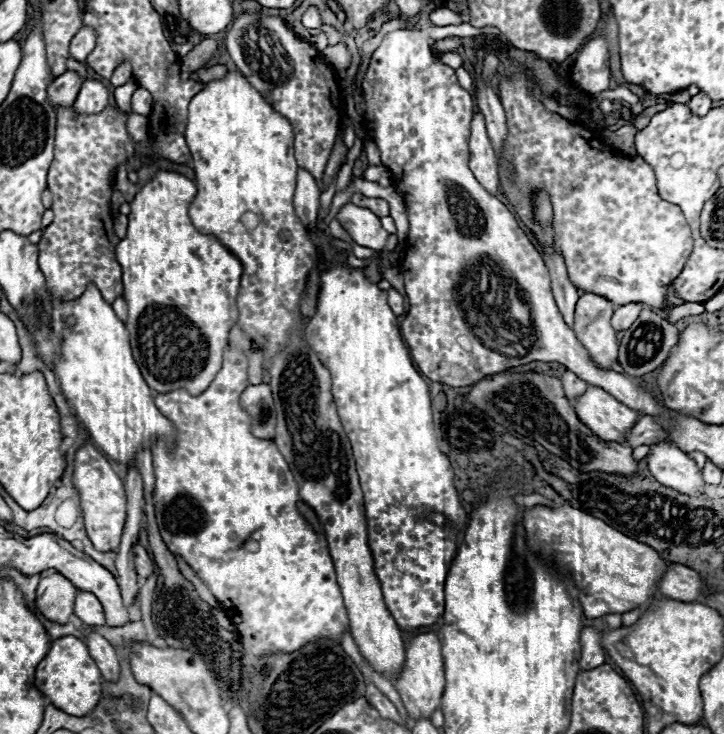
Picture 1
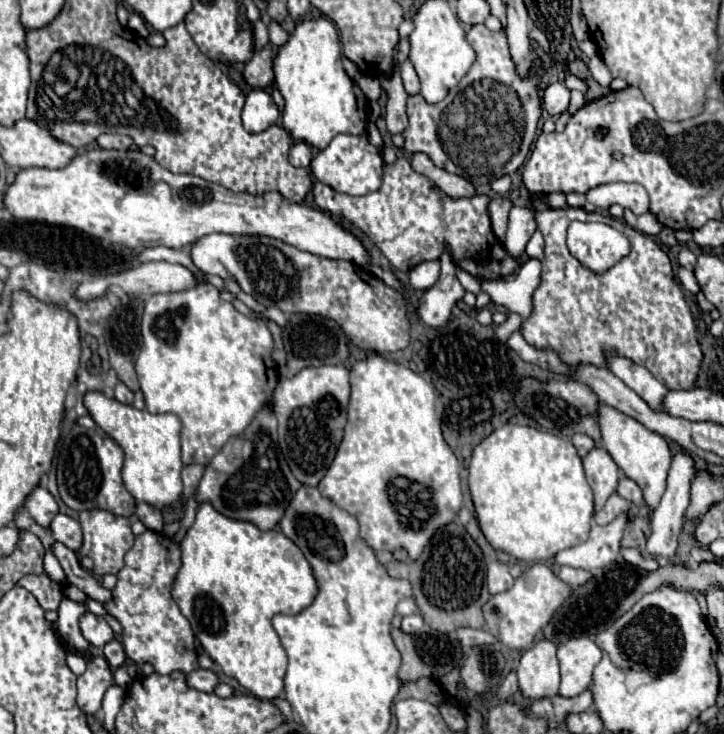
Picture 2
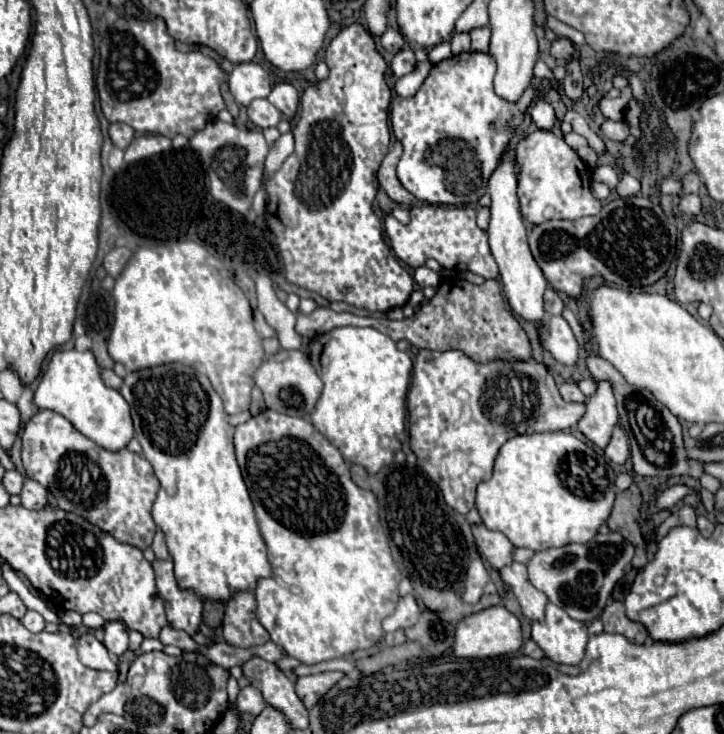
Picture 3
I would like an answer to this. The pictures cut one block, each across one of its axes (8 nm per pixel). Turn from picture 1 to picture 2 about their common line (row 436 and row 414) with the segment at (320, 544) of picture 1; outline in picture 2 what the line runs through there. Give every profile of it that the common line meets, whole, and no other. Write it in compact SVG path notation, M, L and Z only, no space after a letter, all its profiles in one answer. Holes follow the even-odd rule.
M200 284L200 286L194 286L194 288L188 288L188 290L182 290L182 292L168 292L168 294L154 294L146 300L146 306L144 306L144 318L142 318L142 348L140 348L140 356L136 360L136 374L138 374L138 380L140 380L140 388L144 392L144 400L146 400L146 408L152 412L152 414L164 414L164 412L172 412L176 414L180 420L182 420L182 432L180 432L180 438L182 438L182 462L184 464L208 464L210 458L214 454L218 454L224 444L228 442L228 438L232 436L240 436L246 426L254 420L254 416L270 404L272 400L272 392L276 388L276 378L270 378L268 372L276 372L274 368L274 362L270 358L272 354L272 348L274 348L274 340L272 340L272 334L266 326L264 320L254 320L254 318L248 318L244 314L240 314L230 302L224 302L220 300L218 296L218 290L212 286L212 284Z

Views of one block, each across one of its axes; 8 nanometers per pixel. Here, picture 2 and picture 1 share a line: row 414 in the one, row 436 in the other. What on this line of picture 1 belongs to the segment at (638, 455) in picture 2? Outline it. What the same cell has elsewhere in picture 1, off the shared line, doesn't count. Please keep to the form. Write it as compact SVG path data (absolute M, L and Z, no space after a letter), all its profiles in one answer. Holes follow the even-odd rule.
M588 386L588 392L576 400L578 418L602 440L608 442L626 442L626 434L640 418L640 412L628 408L618 402L614 396L604 392L602 388Z

